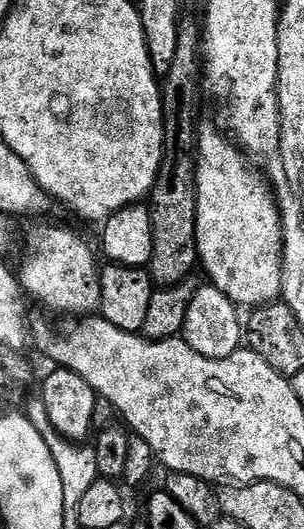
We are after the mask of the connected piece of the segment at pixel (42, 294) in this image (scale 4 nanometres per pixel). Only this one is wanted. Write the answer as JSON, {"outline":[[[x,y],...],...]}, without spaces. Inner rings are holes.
{"outline":[[[46,221],[39,227],[34,227],[26,235],[26,260],[22,268],[17,268],[16,278],[25,294],[31,300],[43,303],[46,307],[55,307],[58,311],[84,311],[89,312],[90,299],[97,300],[102,290],[102,277],[100,263],[94,260],[94,251],[74,231],[66,227],[49,227]]]}

